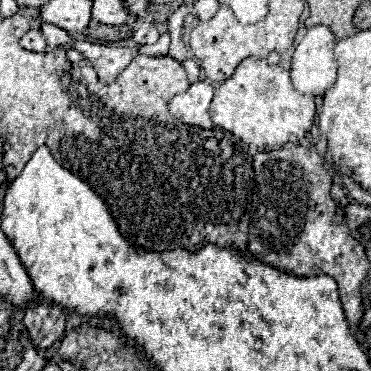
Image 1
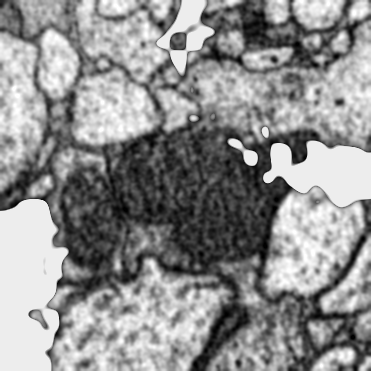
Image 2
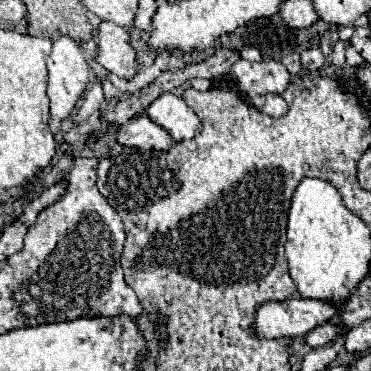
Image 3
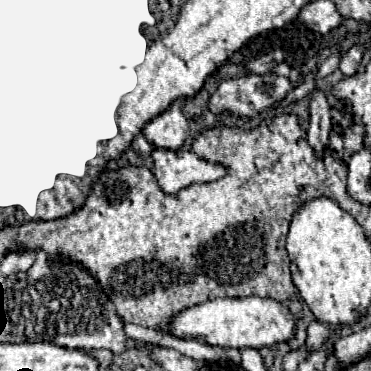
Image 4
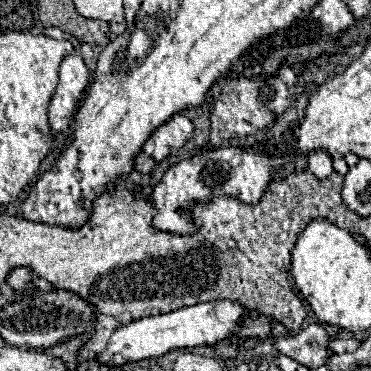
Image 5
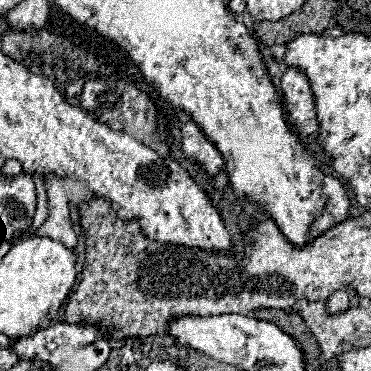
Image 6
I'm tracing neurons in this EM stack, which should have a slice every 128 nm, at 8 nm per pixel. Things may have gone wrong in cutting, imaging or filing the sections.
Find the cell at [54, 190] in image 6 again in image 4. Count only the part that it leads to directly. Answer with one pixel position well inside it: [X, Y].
[319, 132]

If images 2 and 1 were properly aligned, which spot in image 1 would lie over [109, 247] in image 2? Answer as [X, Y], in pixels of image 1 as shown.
[261, 247]

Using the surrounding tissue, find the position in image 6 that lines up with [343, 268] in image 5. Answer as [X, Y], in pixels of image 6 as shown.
[27, 268]

